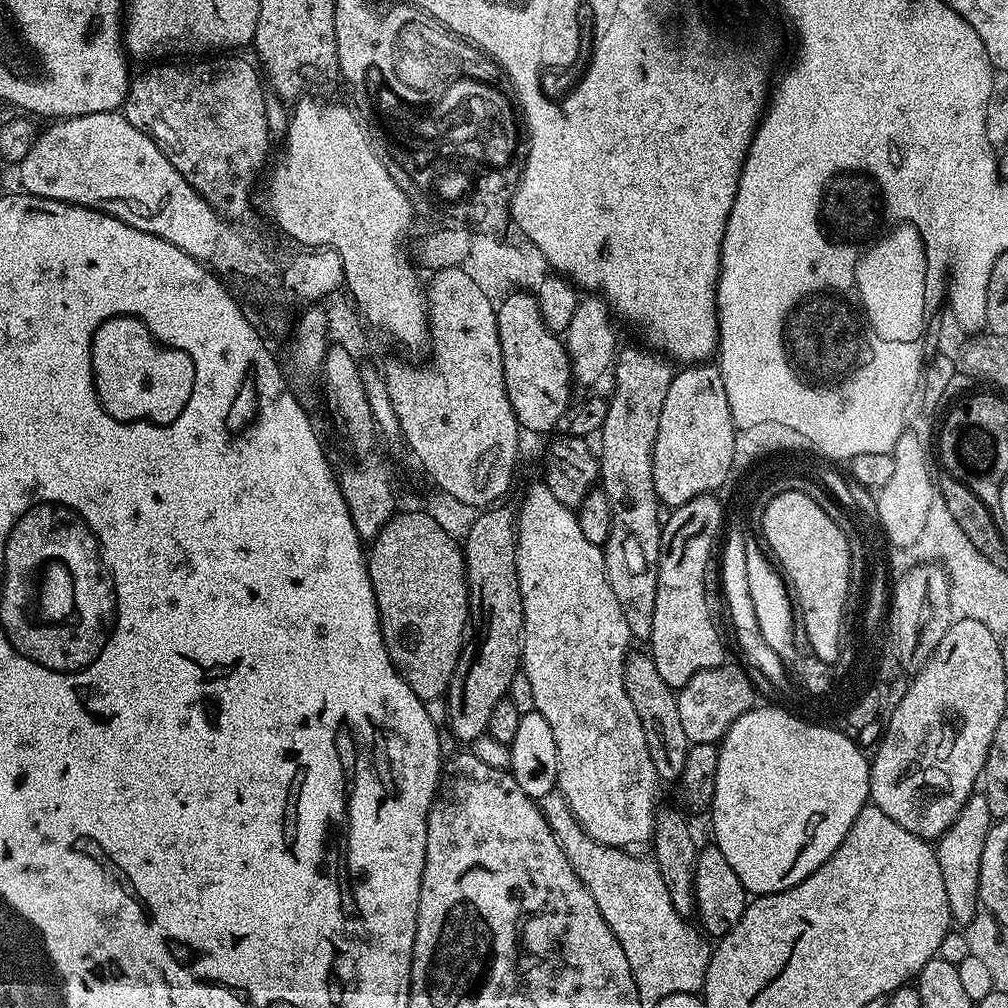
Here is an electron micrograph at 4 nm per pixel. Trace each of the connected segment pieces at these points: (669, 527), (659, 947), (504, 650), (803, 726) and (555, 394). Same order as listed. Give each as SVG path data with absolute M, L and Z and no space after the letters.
M709 494L706 496L695 496L690 502L686 502L682 506L672 509L670 514L670 522L660 529L660 561L658 562L658 594L654 594L654 630L650 637L650 655L654 666L658 666L658 675L666 681L666 686L670 686L673 690L679 690L682 686L686 686L686 682L690 682L690 678L694 678L696 674L702 670L710 670L717 668L720 664L725 663L726 656L724 656L724 640L720 637L720 632L716 629L716 624L712 621L712 608L708 605L708 588L704 585L704 579L708 576L708 563L712 560L712 547L716 544L716 535L718 537L722 532L722 525L726 520L726 511L722 505L716 501L715 495Z
M558 790L546 794L542 807L554 838L558 838L558 846L562 846L570 866L574 866L586 890L590 890L590 898L598 902L606 926L618 938L618 946L622 946L622 954L630 962L630 974L634 974L641 1005L654 1006L662 998L670 998L670 994L699 993L704 987L710 944L674 910L670 890L662 882L655 859L639 860L631 851L611 848L590 838Z
M504 506L481 511L477 519L467 525L468 537L462 540L468 579L470 635L463 650L460 651L458 666L454 670L446 693L448 706L446 728L457 741L471 742L487 733L494 706L498 706L498 702L507 697L511 679L522 668L520 645L524 639L524 615L522 614L522 590L518 586L516 565L516 514L513 509L511 511L500 507Z
M754 706L746 714L742 714L730 726L730 730L719 741L718 747L718 778L714 782L714 798L710 815L712 815L712 832L716 835L714 847L722 850L726 862L730 862L734 874L738 874L738 882L742 882L744 891L753 897L774 894L782 890L790 890L798 886L798 882L805 880L818 866L822 866L842 846L850 826L854 826L854 818L864 809L864 805L870 800L870 778L872 769L869 757L839 727L827 728L824 724L807 724L796 716L791 716L784 708L760 708Z
M516 290L513 296L508 296L504 301L499 301L496 308L496 321L498 322L498 342L502 346L502 370L506 378L506 394L510 398L510 406L514 410L516 420L521 429L528 432L551 433L560 419L567 417L570 412L568 403L572 400L574 381L571 362L565 348L565 341L557 333L551 332L542 322L542 314L538 310L535 295L528 290Z

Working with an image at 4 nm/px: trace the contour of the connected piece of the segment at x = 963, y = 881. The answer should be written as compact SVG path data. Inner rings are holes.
M973 794L966 806L962 806L958 818L954 818L944 835L935 841L938 866L942 870L942 882L946 885L946 902L957 925L968 925L981 911L978 878L982 874L982 848L986 846L986 834L993 823L987 798L982 794Z

